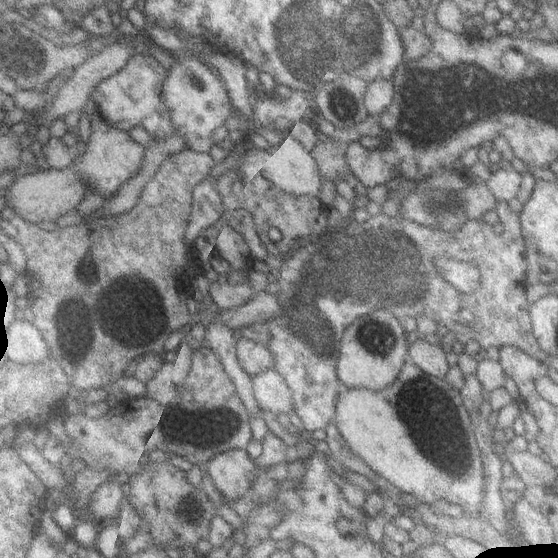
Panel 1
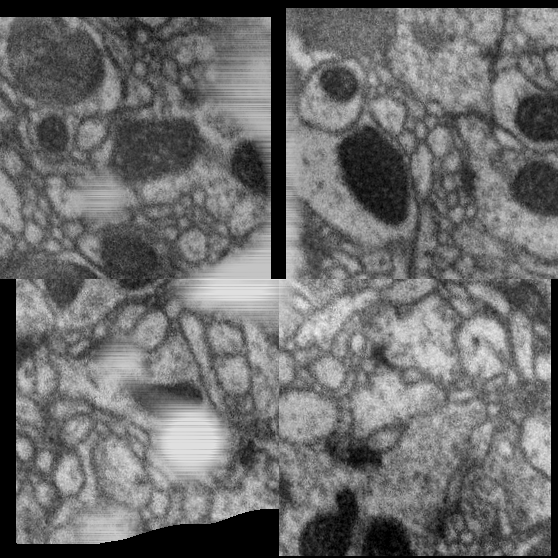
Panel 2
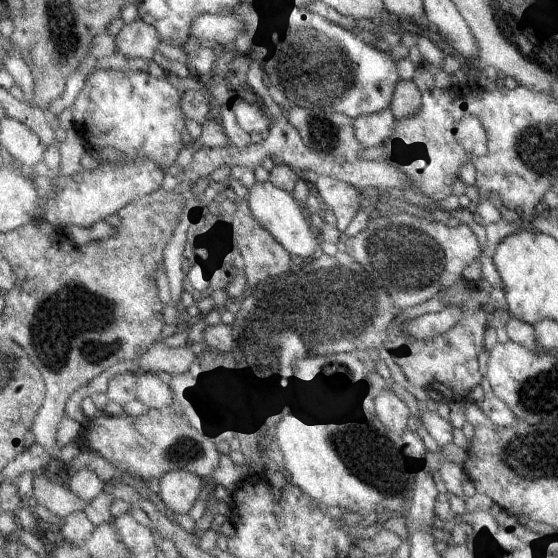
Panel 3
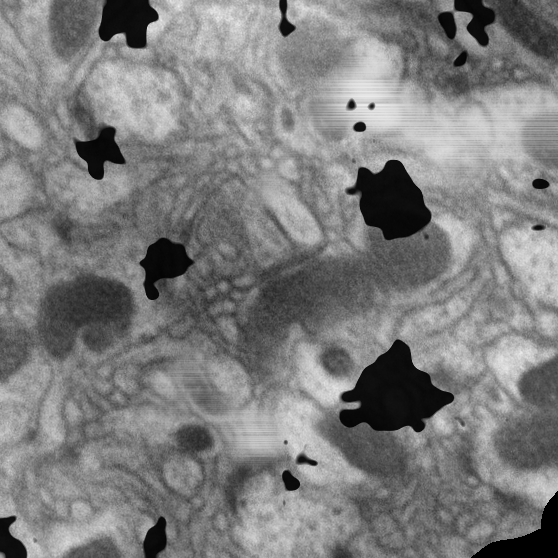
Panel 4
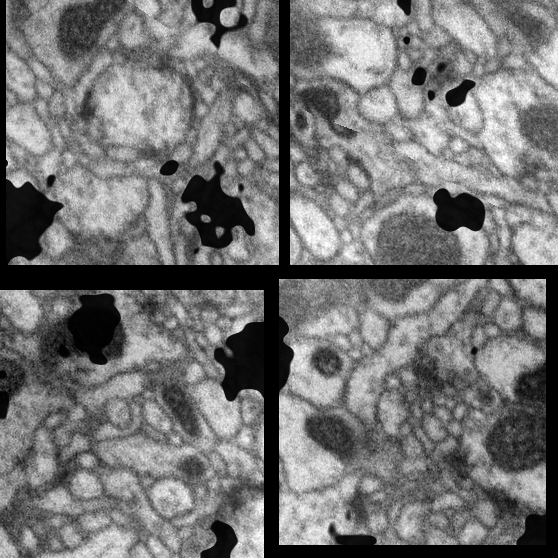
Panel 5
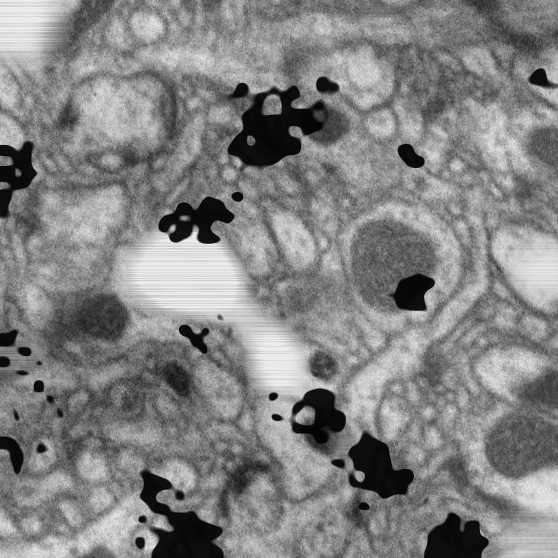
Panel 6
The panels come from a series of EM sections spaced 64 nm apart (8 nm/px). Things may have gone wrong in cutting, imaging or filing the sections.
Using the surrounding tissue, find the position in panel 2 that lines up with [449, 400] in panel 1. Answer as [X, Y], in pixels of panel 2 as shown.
[402, 159]

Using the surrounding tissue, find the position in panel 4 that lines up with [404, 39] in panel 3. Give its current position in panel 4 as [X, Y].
[411, 29]

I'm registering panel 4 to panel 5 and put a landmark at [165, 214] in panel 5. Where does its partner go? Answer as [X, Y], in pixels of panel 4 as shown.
[154, 209]

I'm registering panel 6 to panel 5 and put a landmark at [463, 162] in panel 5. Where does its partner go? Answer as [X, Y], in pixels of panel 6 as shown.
[464, 183]

